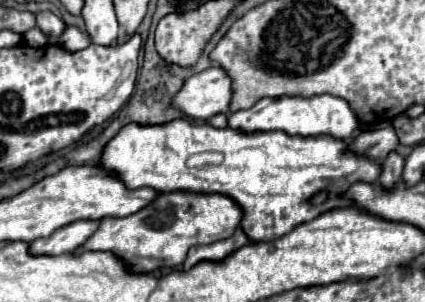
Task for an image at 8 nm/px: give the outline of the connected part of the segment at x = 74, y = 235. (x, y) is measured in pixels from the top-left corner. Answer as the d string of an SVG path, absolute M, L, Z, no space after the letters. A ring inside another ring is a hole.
M82 219L80 223L70 223L68 227L60 227L50 237L36 239L30 243L30 251L34 255L62 255L78 249L90 235L100 227L100 221Z

